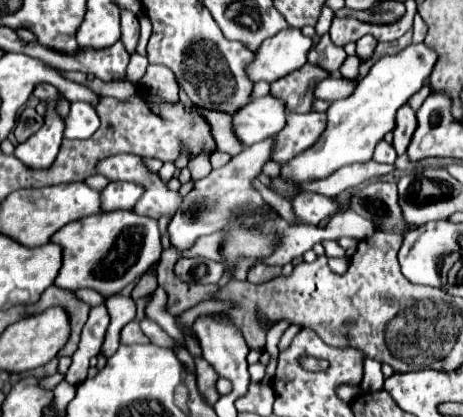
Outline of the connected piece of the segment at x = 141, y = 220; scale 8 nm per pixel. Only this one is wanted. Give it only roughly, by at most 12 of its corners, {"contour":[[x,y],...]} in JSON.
{"contour":[[125,209],[81,217],[55,285],[119,293],[159,261],[157,219]]}

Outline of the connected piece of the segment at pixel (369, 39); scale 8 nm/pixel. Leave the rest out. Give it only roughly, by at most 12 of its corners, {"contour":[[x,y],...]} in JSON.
{"contour":[[365,35],[357,41],[357,55],[371,57],[377,39]]}

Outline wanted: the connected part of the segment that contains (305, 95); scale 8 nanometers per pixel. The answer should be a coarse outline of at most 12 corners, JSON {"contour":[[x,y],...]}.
{"contour":[[305,63],[303,69],[271,83],[271,95],[291,113],[309,113],[313,85],[329,73]]}

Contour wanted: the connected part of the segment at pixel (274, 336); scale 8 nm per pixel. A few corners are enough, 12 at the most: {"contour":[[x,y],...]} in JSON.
{"contour":[[289,322],[276,323],[267,333],[265,351],[270,363],[262,381],[270,385],[275,375],[278,343]]}

